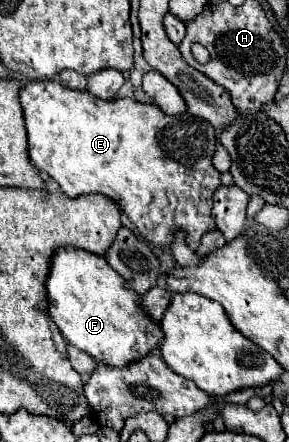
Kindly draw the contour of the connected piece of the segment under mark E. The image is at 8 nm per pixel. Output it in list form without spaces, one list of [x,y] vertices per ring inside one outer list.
[[[33,80],[21,88],[21,106],[25,114],[25,128],[29,134],[29,156],[33,166],[45,170],[59,188],[75,198],[81,194],[103,194],[119,206],[119,210],[135,224],[141,238],[171,250],[175,234],[185,232],[187,246],[195,252],[203,234],[217,230],[211,218],[211,198],[219,188],[219,172],[215,176],[213,154],[217,134],[215,128],[197,116],[177,114],[167,116],[157,104],[141,104],[131,98],[117,98],[111,102],[91,96],[91,92],[69,90],[55,80]]]

